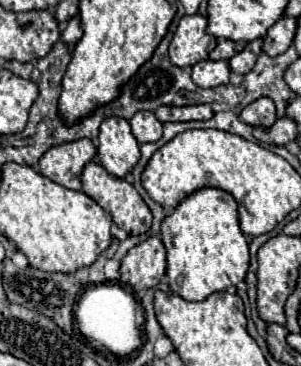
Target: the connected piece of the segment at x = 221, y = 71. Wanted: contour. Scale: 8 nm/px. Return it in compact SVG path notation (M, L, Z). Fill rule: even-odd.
M200 61L192 67L192 81L198 87L216 87L230 81L230 67L228 61Z

